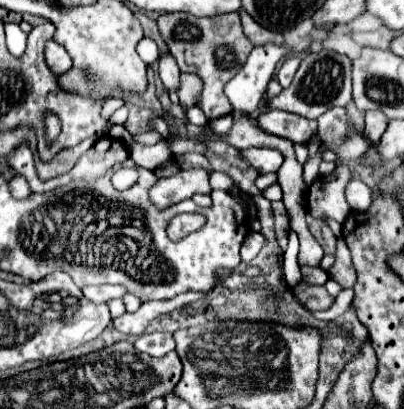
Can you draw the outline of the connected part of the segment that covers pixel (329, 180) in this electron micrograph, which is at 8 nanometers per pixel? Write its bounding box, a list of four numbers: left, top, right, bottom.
[307,165,351,223]

